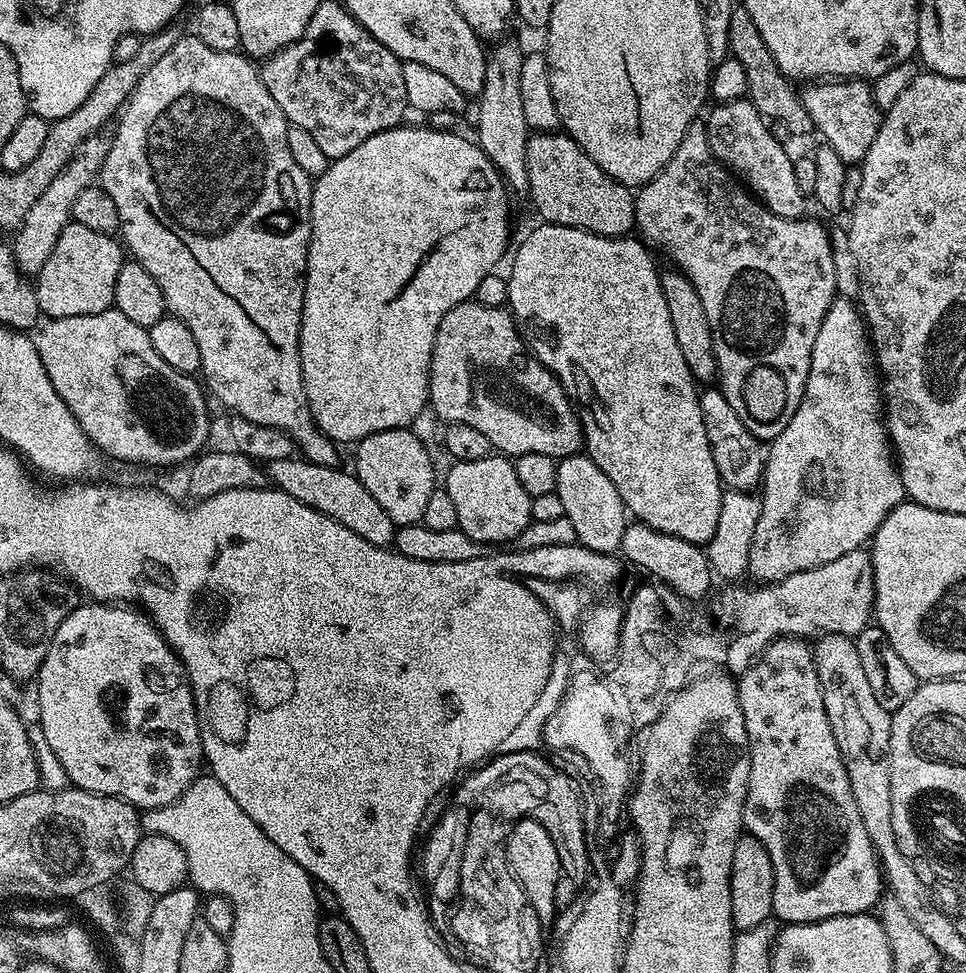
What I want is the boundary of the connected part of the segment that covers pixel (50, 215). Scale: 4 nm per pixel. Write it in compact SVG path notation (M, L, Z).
M104 134L91 136L82 142L82 146L75 151L70 162L57 174L42 192L42 198L30 206L23 224L19 225L16 237L10 240L12 253L16 256L16 264L21 273L29 278L40 275L42 266L46 266L46 258L54 250L54 242L58 242L58 234L72 220L72 206L75 198L82 190L93 187L99 177L99 172L105 162L106 154L109 153L111 139Z

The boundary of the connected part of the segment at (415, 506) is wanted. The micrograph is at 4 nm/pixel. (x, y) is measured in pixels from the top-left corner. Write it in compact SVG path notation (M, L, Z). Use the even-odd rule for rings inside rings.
M411 427L382 430L378 434L370 434L365 440L359 441L355 445L356 468L354 468L354 475L374 496L379 506L386 510L396 526L420 523L422 510L426 510L426 502L429 500L433 488L438 484L438 476L436 480L436 472L432 469L432 456L428 453L427 446L412 431Z

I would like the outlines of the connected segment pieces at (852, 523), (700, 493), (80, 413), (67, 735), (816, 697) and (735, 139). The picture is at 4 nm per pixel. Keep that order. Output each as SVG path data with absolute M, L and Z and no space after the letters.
M837 298L832 301L830 310L826 310L826 318L822 318L822 326L818 330L818 338L814 338L814 350L812 351L812 357L810 358L810 374L806 378L806 386L804 387L804 396L800 400L800 404L794 410L794 414L790 418L788 425L776 435L775 440L771 441L766 448L766 459L764 461L764 478L762 481L762 495L760 496L760 513L758 514L758 526L754 526L754 542L750 542L750 558L748 559L748 571L749 577L753 576L753 581L760 584L773 584L779 580L785 580L790 574L798 574L802 570L814 570L818 566L822 566L826 562L834 562L834 558L842 558L842 554L850 554L850 550L855 548L864 548L865 545L871 541L872 537L876 535L878 526L882 526L884 519L890 515L894 509L902 503L905 499L904 487L902 486L902 478L900 477L899 467L894 459L894 449L890 443L890 437L886 427L886 416L882 411L882 384L878 379L878 365L874 359L874 349L870 343L870 333L866 327L866 321L862 315L861 309L857 307L851 299Z
M538 223L536 229L516 248L516 257L512 260L512 273L507 273L508 302L507 311L511 312L516 322L516 330L520 333L529 352L542 362L558 378L558 382L568 393L568 399L579 409L580 427L584 429L584 448L586 454L614 482L614 490L622 494L625 509L637 521L662 534L674 535L701 546L707 546L710 538L714 538L714 529L718 527L718 513L722 510L722 498L725 487L720 482L718 466L714 466L714 454L710 438L706 438L706 422L702 422L700 409L700 392L697 381L692 379L686 366L686 358L682 358L682 350L678 350L678 338L674 338L674 326L670 326L670 310L666 310L666 298L660 285L660 272L652 261L653 253L647 244L631 235L600 236L570 226Z
M116 307L98 314L45 319L34 339L42 366L46 366L46 374L54 390L58 390L58 398L70 406L70 414L74 414L78 426L82 426L88 439L105 457L113 456L128 464L180 464L205 451L209 397L201 381L162 362L158 350L154 350L154 342L150 342L148 329L130 322Z
M112 602L84 603L68 611L62 626L58 626L50 642L50 650L46 650L46 658L35 677L36 700L40 703L40 732L44 735L49 750L56 755L57 762L64 767L65 774L72 779L69 781L75 787L102 796L121 797L141 810L161 808L177 800L196 781L205 763L200 723L196 717L196 703L192 698L192 687L188 685L188 678L184 675L184 665L180 663L172 648L165 643L164 636L157 631L155 625L139 611L128 606L117 606Z
M782 636L778 640L773 640L753 660L747 670L739 673L736 693L738 694L738 702L742 706L742 718L746 722L748 749L750 750L750 778L744 799L743 831L747 835L758 838L758 842L762 842L762 846L766 846L766 854L770 854L770 862L774 866L772 910L775 919L778 918L780 922L790 924L809 924L815 920L825 920L835 916L871 913L882 899L880 862L876 859L876 851L870 842L870 834L866 834L866 826L862 826L862 814L858 814L858 802L854 802L854 794L850 790L850 778L846 774L842 754L838 750L838 742L834 742L834 730L830 730L830 722L826 718L826 706L822 706L822 690L818 682L818 670L814 666L811 647L803 639L795 636Z
M739 100L717 103L716 109L706 116L705 132L716 159L737 177L778 217L787 220L801 219L807 212L806 200L794 164L772 134L769 121L765 120L752 101Z

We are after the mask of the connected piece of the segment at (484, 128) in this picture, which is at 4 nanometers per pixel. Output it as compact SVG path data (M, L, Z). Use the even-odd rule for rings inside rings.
M504 38L496 49L487 53L484 62L484 85L478 97L474 136L478 147L490 158L490 162L504 177L504 183L513 193L528 192L526 152L530 129L526 122L526 110L522 110L522 66L525 53L514 41Z

